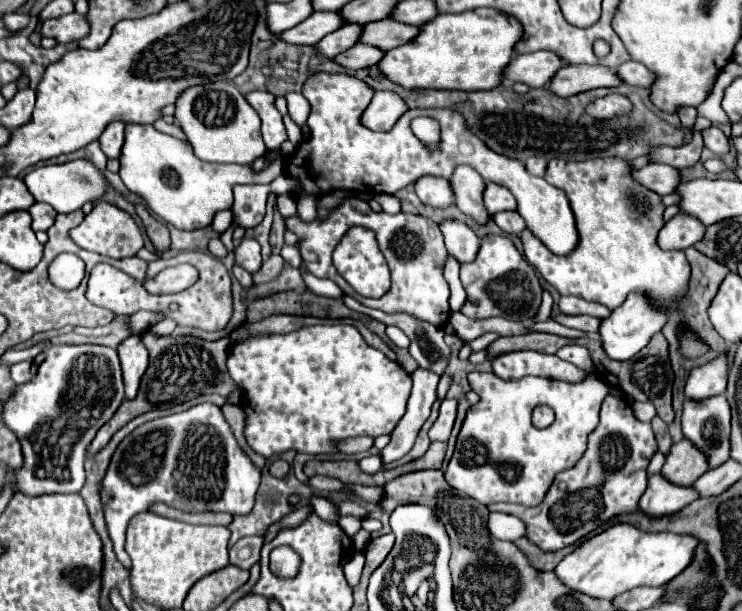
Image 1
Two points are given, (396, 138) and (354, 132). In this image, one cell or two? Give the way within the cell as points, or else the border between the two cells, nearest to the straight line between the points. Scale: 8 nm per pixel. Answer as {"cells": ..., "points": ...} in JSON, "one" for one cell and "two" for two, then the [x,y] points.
{"cells":"one","points":[[374,150]]}

